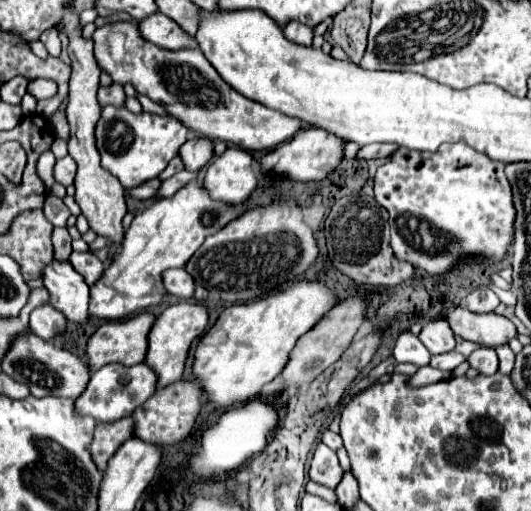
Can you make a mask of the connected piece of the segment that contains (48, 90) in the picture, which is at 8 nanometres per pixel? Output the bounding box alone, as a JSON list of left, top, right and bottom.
[27,79,57,101]

